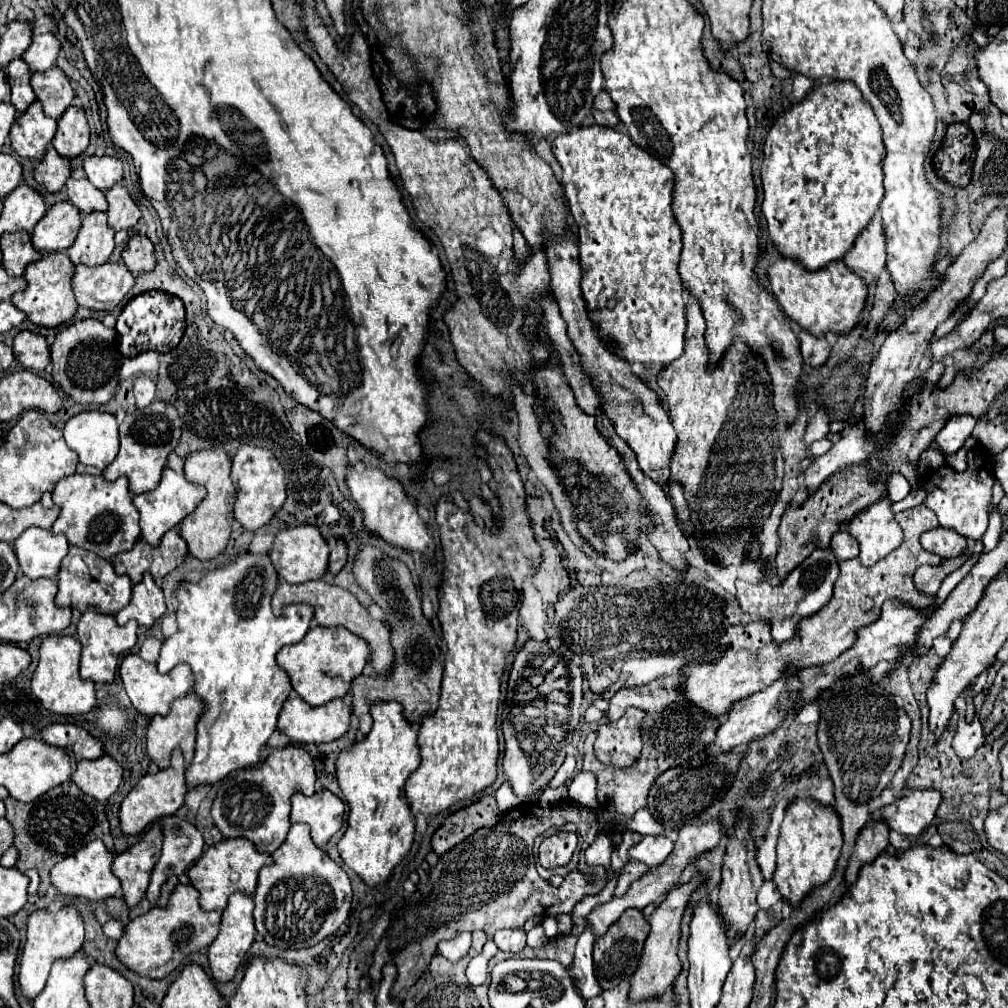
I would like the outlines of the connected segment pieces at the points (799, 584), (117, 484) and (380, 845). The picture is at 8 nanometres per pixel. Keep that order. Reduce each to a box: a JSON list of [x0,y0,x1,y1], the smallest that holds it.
[[735,549,839,645],[51,475,139,561],[337,701,421,885]]

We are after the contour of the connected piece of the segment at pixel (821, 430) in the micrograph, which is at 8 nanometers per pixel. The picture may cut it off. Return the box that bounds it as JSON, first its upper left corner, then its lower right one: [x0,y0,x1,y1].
[805,407,829,445]

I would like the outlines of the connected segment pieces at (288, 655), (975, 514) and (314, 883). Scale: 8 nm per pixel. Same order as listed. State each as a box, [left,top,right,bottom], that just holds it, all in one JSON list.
[[277,627,367,707],[923,449,993,541],[255,825,351,949]]

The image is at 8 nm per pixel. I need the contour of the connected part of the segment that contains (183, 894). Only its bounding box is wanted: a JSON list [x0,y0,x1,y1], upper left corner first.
[115,885,221,979]

